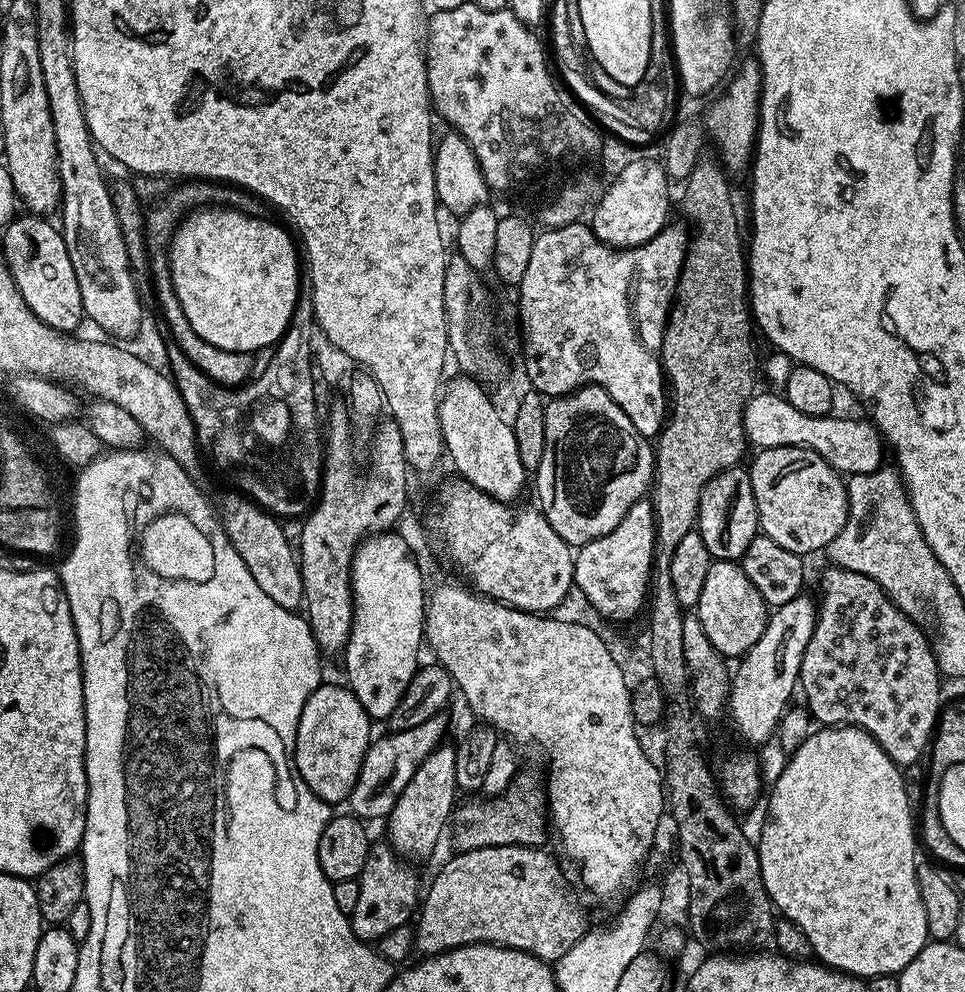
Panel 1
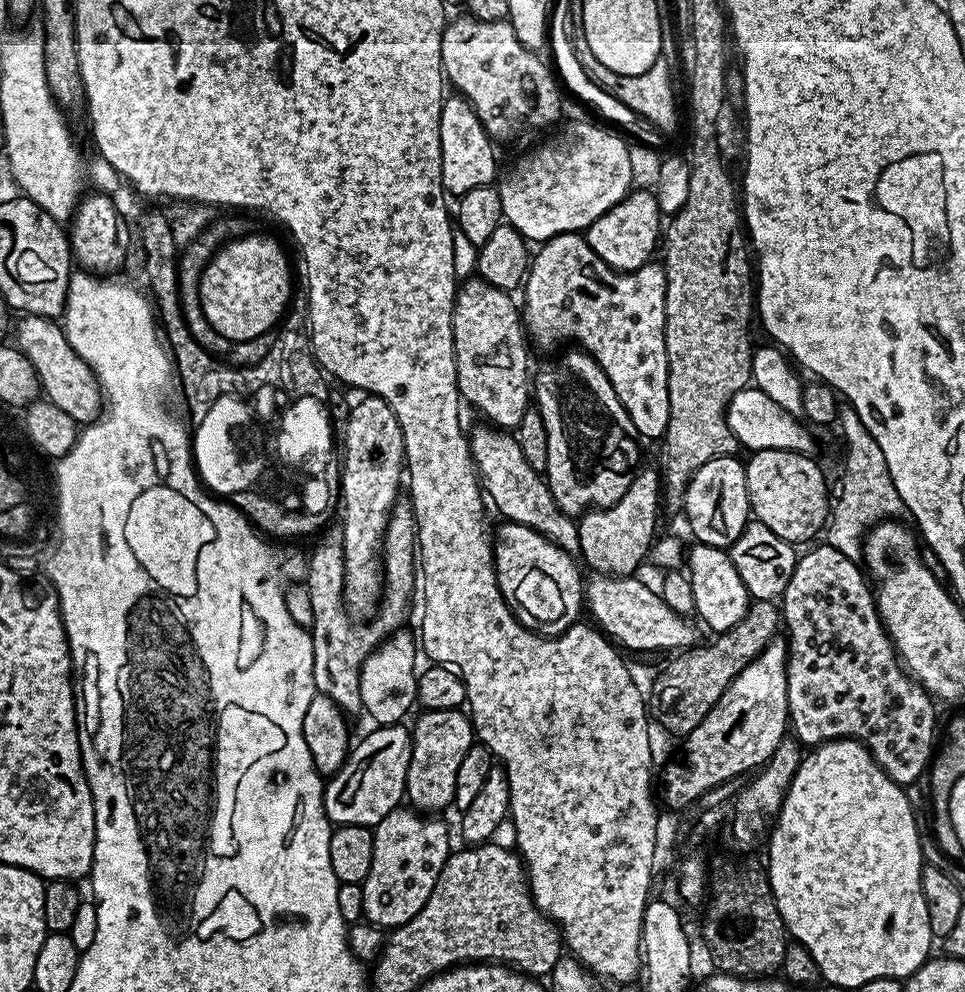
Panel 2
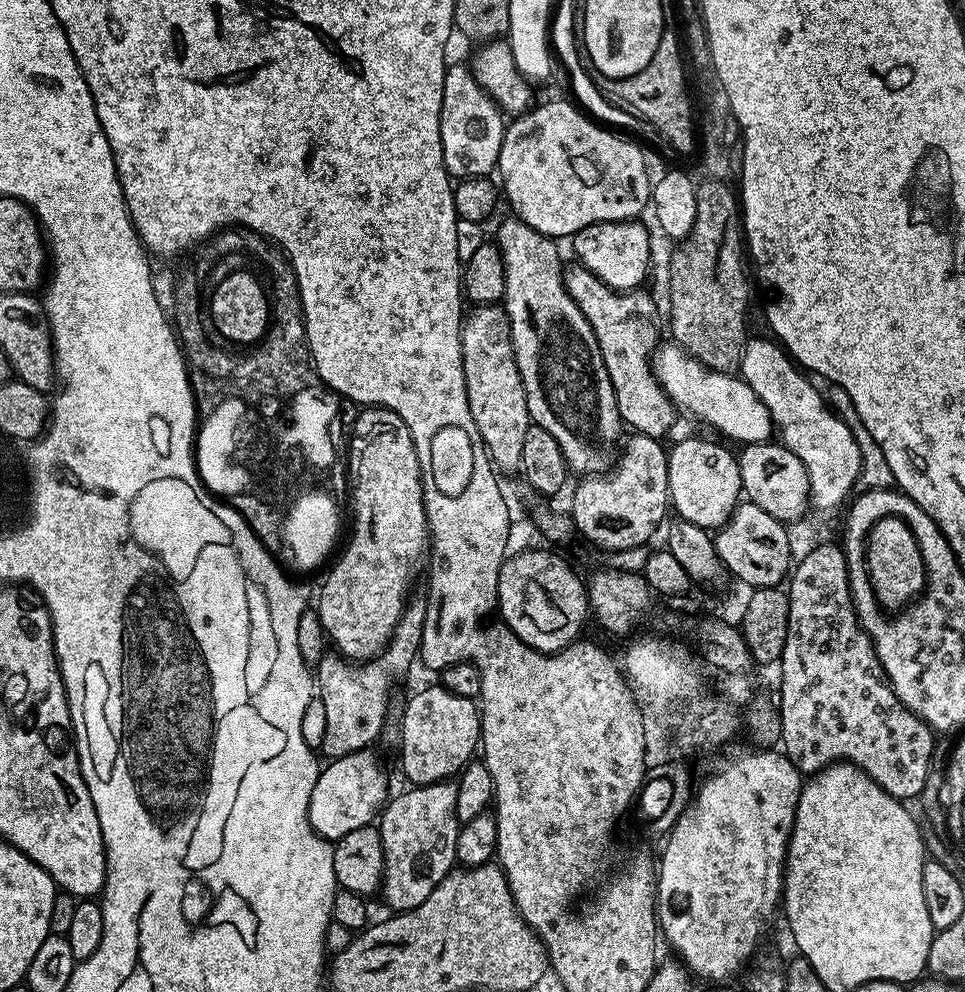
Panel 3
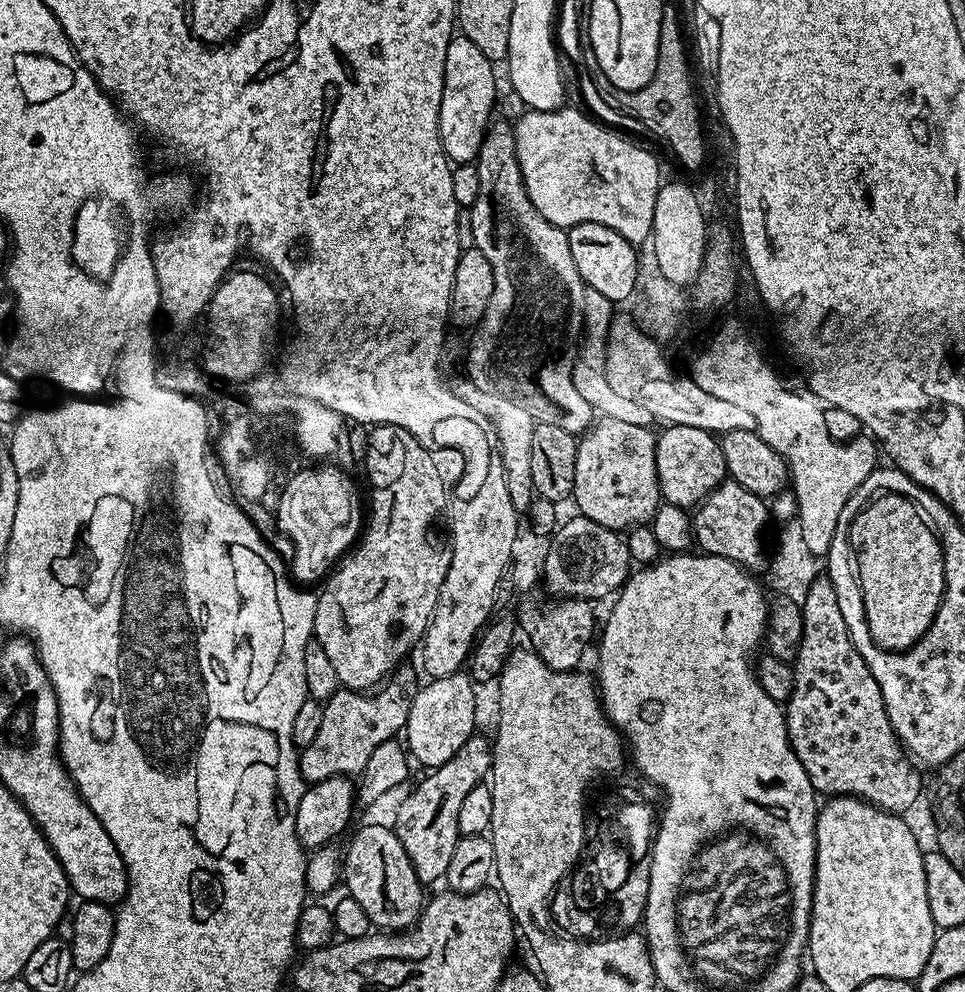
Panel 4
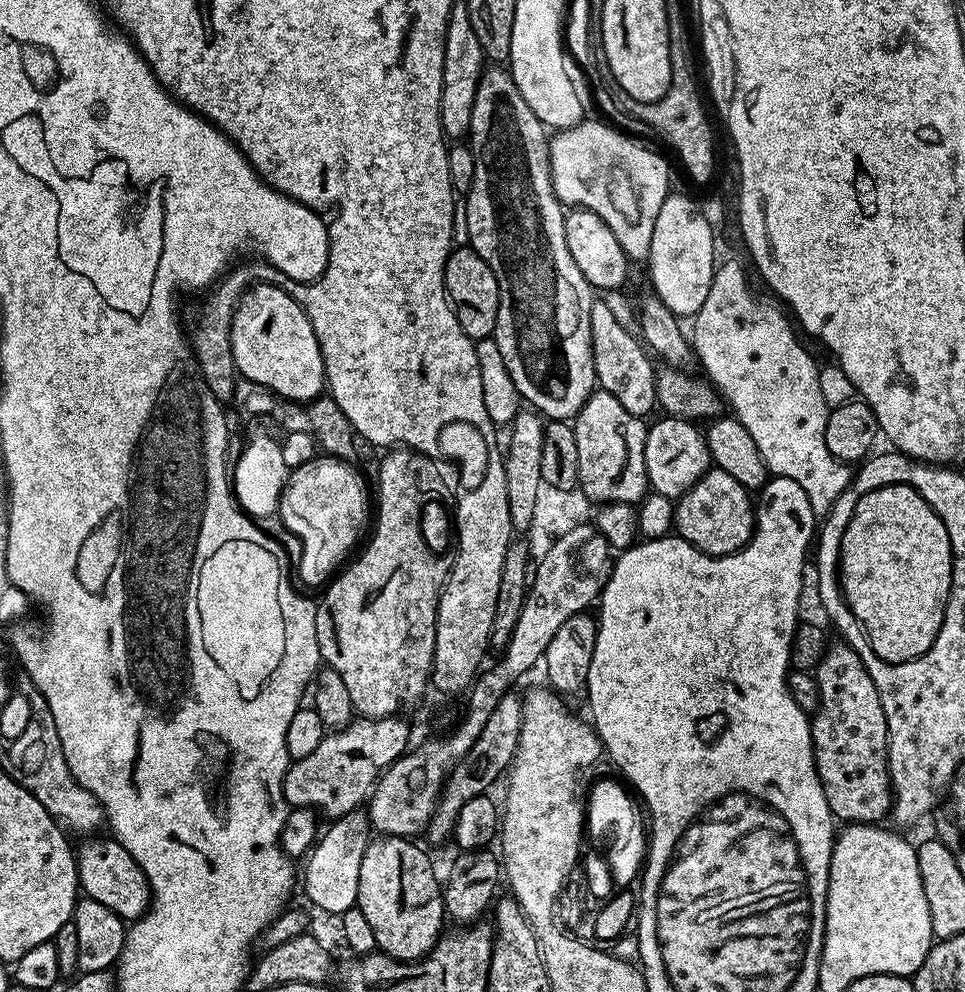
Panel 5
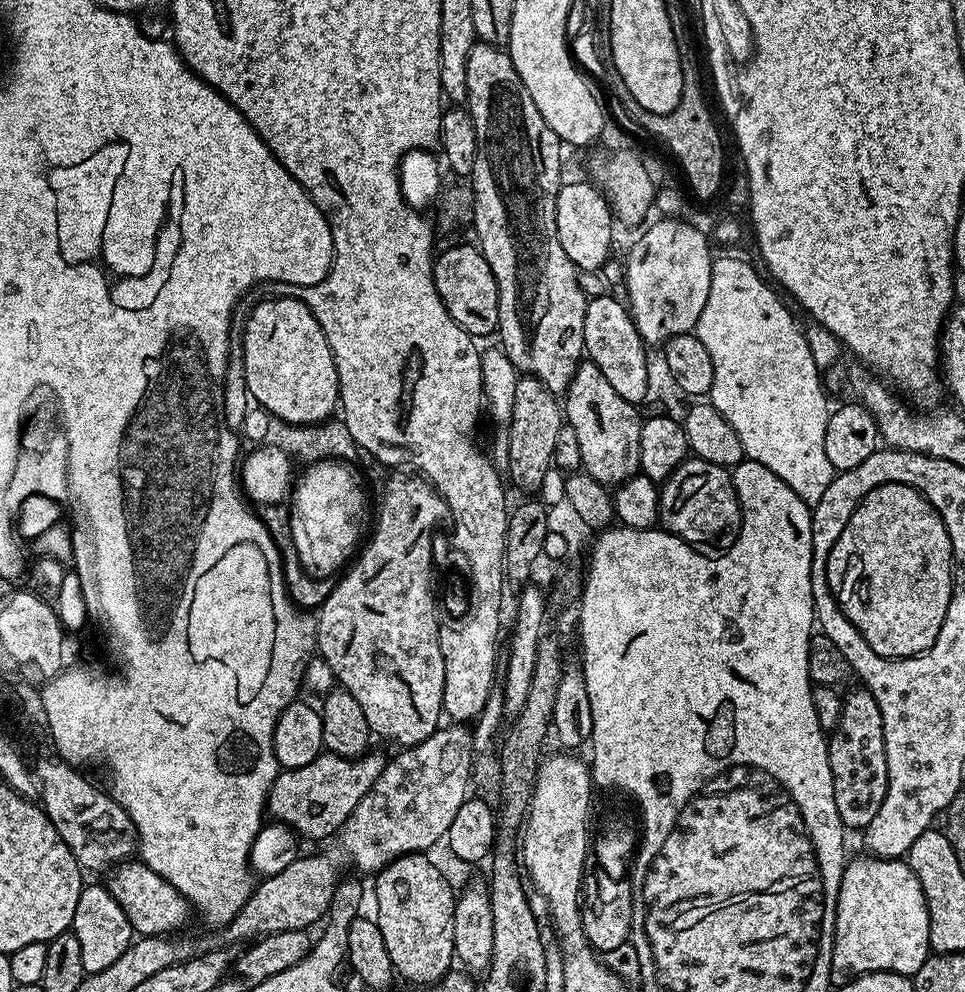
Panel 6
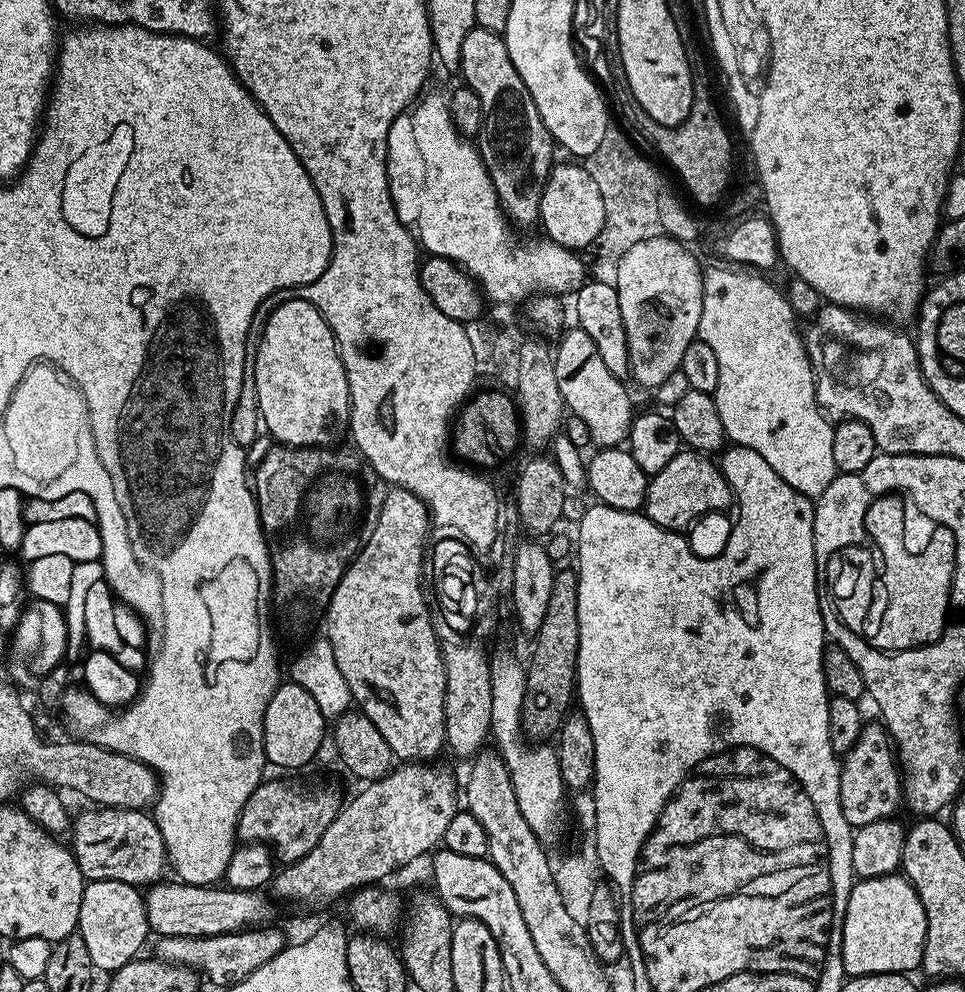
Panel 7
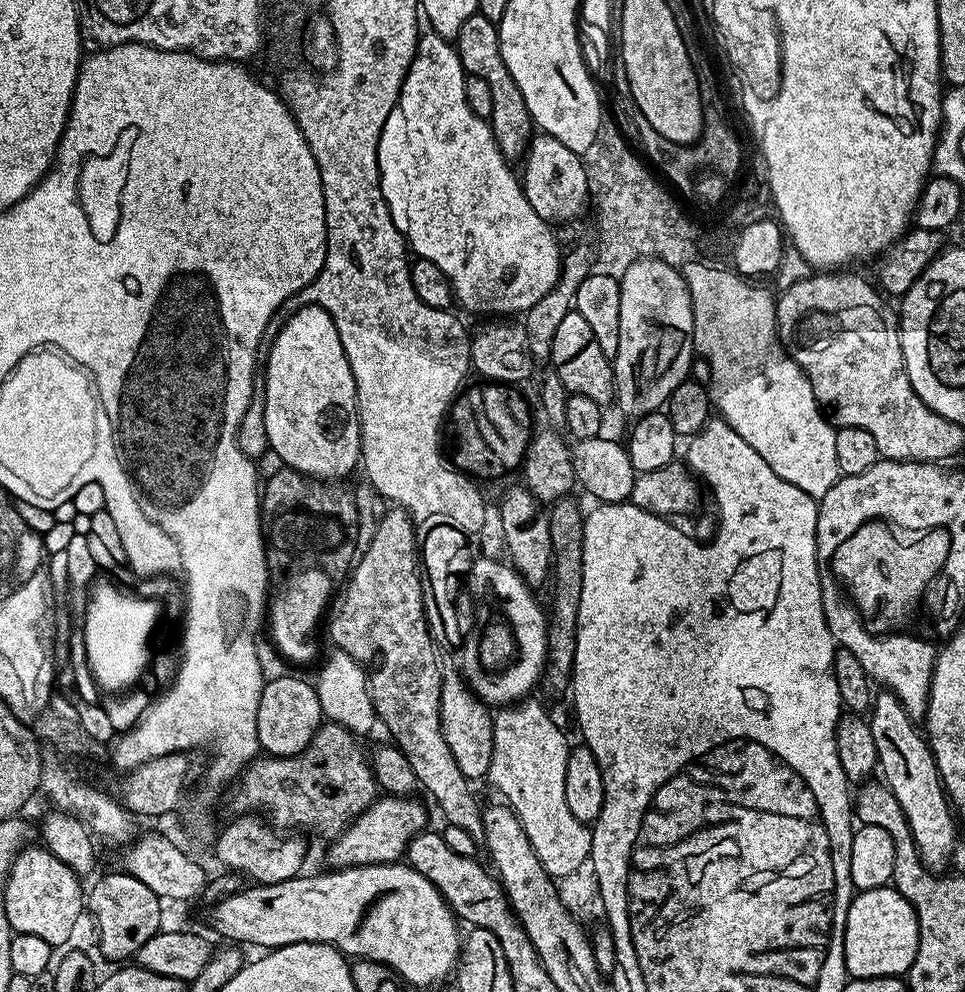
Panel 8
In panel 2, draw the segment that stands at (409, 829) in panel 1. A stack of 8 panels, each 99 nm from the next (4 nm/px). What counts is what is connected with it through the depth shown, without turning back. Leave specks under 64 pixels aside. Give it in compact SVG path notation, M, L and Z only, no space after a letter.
M425 709L419 714L411 729L412 752L410 766L407 767L405 797L417 811L436 814L439 813L436 811L453 805L458 767L476 742L475 728L471 717L461 709Z

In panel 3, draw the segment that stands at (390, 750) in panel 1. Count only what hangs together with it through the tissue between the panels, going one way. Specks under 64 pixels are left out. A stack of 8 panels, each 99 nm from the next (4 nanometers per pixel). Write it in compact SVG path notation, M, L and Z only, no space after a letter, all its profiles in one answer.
M365 750L338 756L321 767L318 782L314 782L314 794L310 794L308 821L322 838L337 842L350 831L371 825L379 817L390 791L388 776L374 753Z

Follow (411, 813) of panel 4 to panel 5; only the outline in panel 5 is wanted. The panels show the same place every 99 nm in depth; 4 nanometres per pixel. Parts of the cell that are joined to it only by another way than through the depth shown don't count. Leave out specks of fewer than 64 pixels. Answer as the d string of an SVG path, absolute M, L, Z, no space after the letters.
M508 691L502 698L502 702L498 702L498 706L494 706L494 714L490 714L490 722L486 722L482 734L478 734L478 742L474 742L474 746L470 746L468 755L448 776L448 781L440 791L440 801L436 804L432 820L426 829L426 836L429 836L434 843L440 844L447 836L449 839L453 835L458 810L462 810L462 806L466 806L466 802L470 802L470 798L485 795L489 791L488 787L500 775L501 779L509 771L520 737L521 707L521 697L519 695L516 697L515 691Z

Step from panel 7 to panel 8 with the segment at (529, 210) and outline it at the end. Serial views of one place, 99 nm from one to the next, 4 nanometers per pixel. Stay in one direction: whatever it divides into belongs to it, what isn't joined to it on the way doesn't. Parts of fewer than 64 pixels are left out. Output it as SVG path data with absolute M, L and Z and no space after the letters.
M480 13L471 15L458 30L454 47L463 62L465 71L472 76L480 77L488 83L492 93L492 112L489 123L498 144L498 150L510 162L516 162L528 150L528 145L534 135L534 125L529 111L525 108L525 99L510 76L505 60L501 56L500 31L497 23Z

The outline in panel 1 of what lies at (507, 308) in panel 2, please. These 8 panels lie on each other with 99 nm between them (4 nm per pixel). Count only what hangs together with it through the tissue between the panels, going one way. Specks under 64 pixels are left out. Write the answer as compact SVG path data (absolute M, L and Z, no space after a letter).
M437 203L435 208L435 218L438 223L438 234L441 235L443 250L446 255L446 277L443 283L443 305L446 308L447 316L447 336L449 347L454 359L460 366L459 371L480 381L483 384L491 384L497 378L502 377L506 372L506 360L498 348L496 342L496 318L492 312L490 302L490 292L483 280L481 273L470 266L461 254L461 248L458 246L458 226L460 217L454 214L452 210L447 209Z

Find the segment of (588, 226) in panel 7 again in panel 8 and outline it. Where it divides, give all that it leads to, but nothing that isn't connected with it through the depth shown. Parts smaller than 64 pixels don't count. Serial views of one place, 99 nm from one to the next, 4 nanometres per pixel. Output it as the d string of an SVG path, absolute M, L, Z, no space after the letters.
M543 134L533 135L527 152L522 157L524 164L524 176L522 172L522 187L526 194L526 202L534 206L534 214L538 218L555 222L555 220L572 220L575 216L580 216L584 212L584 207L590 204L590 189L588 186L588 172L584 169L584 161L581 153L570 150L570 146L562 146L558 138Z

